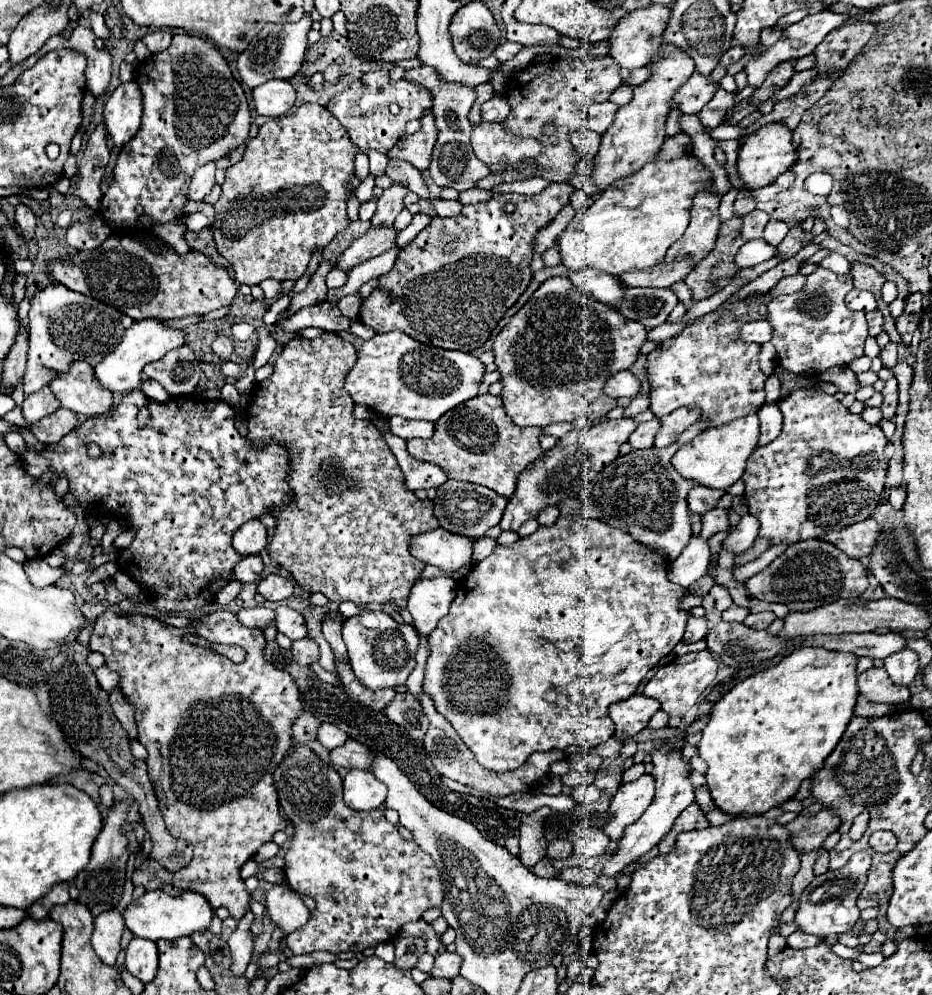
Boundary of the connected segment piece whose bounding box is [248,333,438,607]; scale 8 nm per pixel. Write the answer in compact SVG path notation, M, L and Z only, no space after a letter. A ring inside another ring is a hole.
M324 333L316 339L296 339L290 341L282 353L278 355L276 363L274 363L274 373L264 379L262 383L256 383L252 397L250 397L250 409L248 409L248 439L252 439L254 443L268 443L272 439L286 443L292 449L292 477L290 477L290 485L292 491L296 493L296 501L290 503L284 511L272 511L272 515L276 517L278 525L276 525L276 533L274 539L270 541L268 553L270 557L280 565L286 567L290 571L290 575L294 577L296 583L300 583L304 587L304 591L314 593L320 591L324 593L330 601L334 603L342 603L342 601L352 601L356 605L360 603L386 603L386 601L394 601L398 607L406 607L406 599L410 593L410 587L414 585L414 581L420 577L424 563L418 561L416 557L410 555L410 539L414 539L420 533L432 531L438 527L438 519L432 513L432 501L420 501L412 491L408 491L404 487L404 475L400 471L400 465L394 457L394 453L390 451L390 447L384 443L380 431L370 423L370 421L358 421L352 417L352 409L354 409L354 401L350 399L350 395L344 389L344 379L348 375L348 371L354 367L356 363L356 351L354 345L346 339L342 339L336 333Z

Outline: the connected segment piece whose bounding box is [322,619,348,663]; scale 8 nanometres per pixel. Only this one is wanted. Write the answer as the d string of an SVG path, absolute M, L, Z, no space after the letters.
M332 619L322 621L322 633L332 647L334 655L336 655L336 661L338 663L348 663L348 651L346 651L344 641L342 641L342 621L332 621Z

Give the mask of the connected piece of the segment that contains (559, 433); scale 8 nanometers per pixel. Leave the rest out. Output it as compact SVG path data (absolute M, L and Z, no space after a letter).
M556 423L556 425L542 427L542 433L544 435L554 435L556 439L562 439L570 429L572 429L572 423Z

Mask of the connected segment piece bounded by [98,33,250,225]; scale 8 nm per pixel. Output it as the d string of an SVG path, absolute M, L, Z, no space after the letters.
M186 33L174 35L166 51L140 61L134 69L134 79L142 91L142 125L132 141L122 147L114 167L114 183L110 183L110 189L104 193L98 213L108 223L132 223L142 215L152 217L156 225L170 223L184 217L184 207L188 205L188 183L194 171L204 163L218 161L246 143L250 109L240 83L232 77L228 63L218 49L208 41Z

